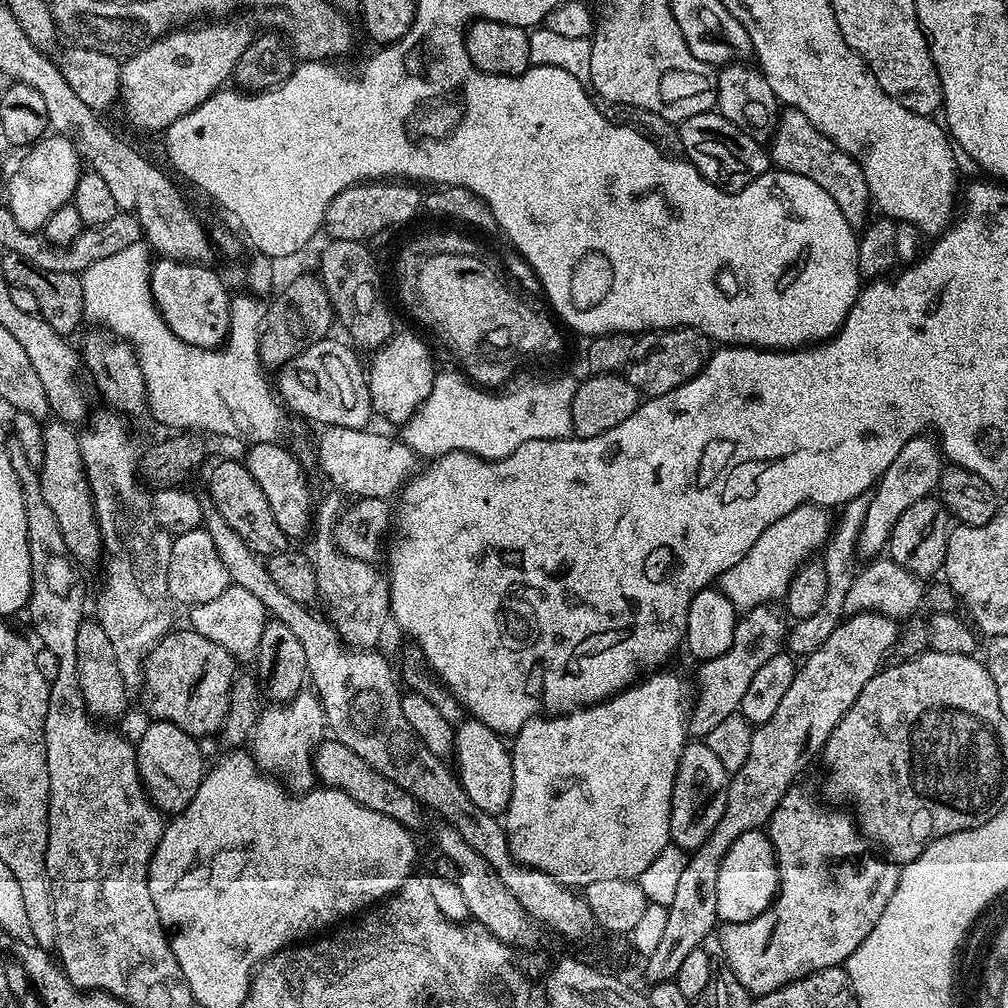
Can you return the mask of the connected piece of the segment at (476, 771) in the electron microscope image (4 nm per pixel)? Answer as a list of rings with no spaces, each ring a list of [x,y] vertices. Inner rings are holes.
[[[471,718],[457,723],[454,731],[454,772],[460,784],[466,790],[470,802],[478,806],[478,810],[486,810],[486,814],[499,817],[508,811],[512,797],[512,757],[505,741],[503,744],[500,741],[503,739],[494,730],[490,730],[490,726]]]

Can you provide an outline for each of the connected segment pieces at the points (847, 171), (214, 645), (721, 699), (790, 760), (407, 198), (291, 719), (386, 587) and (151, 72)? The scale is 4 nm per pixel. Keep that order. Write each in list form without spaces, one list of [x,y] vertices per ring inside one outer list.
[[[785,107],[777,115],[776,127],[770,139],[772,163],[779,171],[802,174],[810,178],[810,182],[822,186],[822,190],[826,190],[826,194],[838,202],[838,210],[846,214],[846,222],[850,222],[853,228],[860,230],[868,224],[870,197],[859,162],[849,152],[842,151],[830,138],[826,138],[826,134],[822,134],[822,130],[818,130],[818,126],[814,126],[814,122],[802,114],[802,110]]]
[[[191,630],[169,632],[144,657],[142,689],[149,717],[174,722],[174,726],[197,738],[219,733],[230,706],[232,683],[238,675],[236,664],[237,657],[222,650],[218,642],[202,638],[202,634]]]
[[[759,604],[758,607],[747,609],[737,619],[734,639],[726,654],[703,661],[698,666],[698,696],[688,718],[689,733],[693,737],[706,738],[719,722],[739,711],[742,697],[755,671],[783,649],[788,633],[786,622],[788,620],[783,609],[777,605]]]
[[[858,612],[841,619],[834,632],[817,649],[803,657],[802,663],[796,669],[794,682],[790,682],[790,690],[786,690],[778,711],[771,716],[770,722],[755,725],[750,738],[750,754],[743,763],[742,770],[731,773],[728,781],[722,816],[714,826],[713,832],[706,838],[706,842],[695,845],[693,852],[696,853],[688,856],[686,870],[682,870],[678,890],[674,893],[674,902],[670,902],[667,909],[666,931],[662,942],[654,950],[654,954],[650,954],[643,961],[644,976],[649,985],[675,980],[678,969],[682,967],[682,961],[690,955],[690,950],[701,947],[711,932],[713,935],[718,924],[718,870],[722,866],[722,858],[726,858],[726,850],[730,850],[734,838],[763,829],[767,825],[778,802],[782,802],[788,789],[797,783],[796,775],[804,764],[804,755],[807,752],[819,753],[823,749],[836,723],[843,718],[846,710],[850,710],[850,706],[854,706],[854,698],[862,694],[862,686],[866,686],[866,682],[870,682],[870,678],[874,678],[874,674],[885,667],[889,652],[895,646],[897,633],[897,621],[893,617],[883,616],[880,612]]]
[[[361,182],[353,188],[347,188],[330,202],[330,206],[324,215],[323,231],[334,240],[358,240],[361,242],[371,241],[371,236],[379,234],[383,228],[396,228],[399,224],[408,224],[416,215],[422,212],[422,192],[419,187],[408,182]]]
[[[303,690],[292,700],[268,707],[257,715],[256,727],[252,730],[252,757],[261,770],[279,778],[293,793],[306,792],[313,787],[316,747],[325,740],[328,727],[320,698],[315,691]]]
[[[329,491],[314,510],[314,532],[316,534],[312,542],[312,552],[310,559],[312,568],[315,570],[315,581],[318,582],[319,597],[328,603],[328,612],[326,611],[329,623],[332,624],[336,632],[339,633],[340,639],[349,647],[355,647],[357,651],[371,651],[375,649],[386,628],[390,622],[392,591],[391,584],[387,580],[385,573],[380,571],[371,561],[350,558],[345,552],[337,546],[335,540],[336,523],[344,509],[343,497],[337,491]]]
[[[228,18],[223,22],[204,22],[193,32],[188,30],[173,30],[167,36],[159,37],[154,43],[149,44],[141,52],[135,52],[127,57],[120,65],[120,100],[124,104],[124,112],[132,119],[136,128],[144,132],[163,133],[170,128],[182,114],[194,110],[206,98],[225,87],[224,83],[232,80],[232,71],[238,66],[238,58],[246,54],[246,46],[250,46],[254,39],[254,31],[244,20]]]

